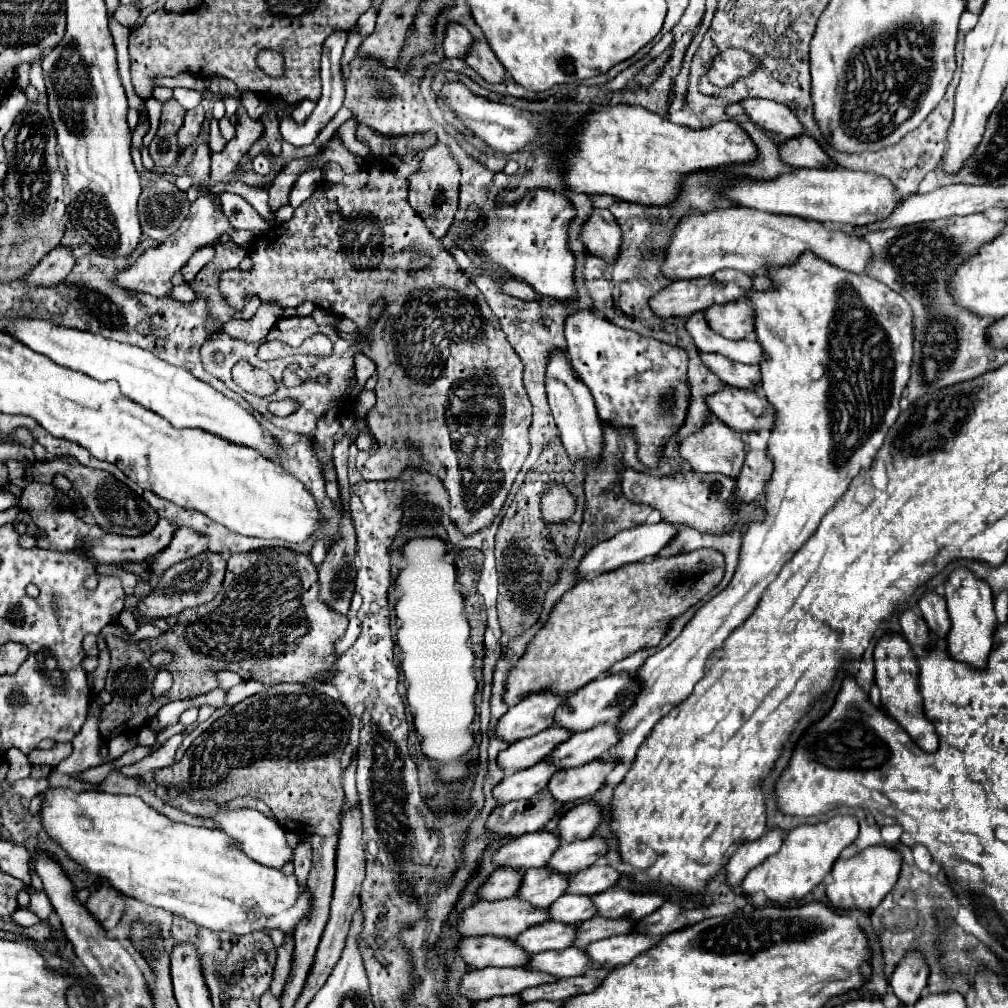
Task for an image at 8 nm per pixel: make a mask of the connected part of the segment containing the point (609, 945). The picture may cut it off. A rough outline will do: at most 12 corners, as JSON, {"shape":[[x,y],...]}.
{"shape":[[642,934],[588,944],[586,954],[604,968],[628,964],[658,944]]}

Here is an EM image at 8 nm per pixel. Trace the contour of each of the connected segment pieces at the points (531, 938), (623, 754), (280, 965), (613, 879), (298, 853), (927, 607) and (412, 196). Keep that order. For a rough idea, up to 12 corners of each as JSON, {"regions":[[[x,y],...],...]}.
{"regions":[[[546,920],[516,936],[528,954],[564,950],[574,926]],[[808,252],[750,290],[776,410],[738,568],[634,674],[658,720],[872,466],[910,378],[900,294]],[[294,934],[277,949],[271,992],[280,998],[289,976]],[[594,864],[568,874],[566,894],[594,896],[614,886],[620,872]],[[308,842],[294,848],[294,876],[306,884],[312,848]],[[936,592],[918,600],[926,624],[938,638],[950,630],[946,600]],[[436,142],[408,178],[408,202],[442,238],[460,170]]]}

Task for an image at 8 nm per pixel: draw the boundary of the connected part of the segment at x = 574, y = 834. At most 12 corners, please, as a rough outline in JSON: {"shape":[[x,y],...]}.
{"shape":[[594,802],[572,806],[558,818],[560,842],[594,834],[602,810]]}

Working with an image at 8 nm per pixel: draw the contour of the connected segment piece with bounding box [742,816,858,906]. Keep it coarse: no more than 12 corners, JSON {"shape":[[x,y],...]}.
{"shape":[[854,816],[796,826],[742,890],[778,906],[826,878],[858,836]]}

